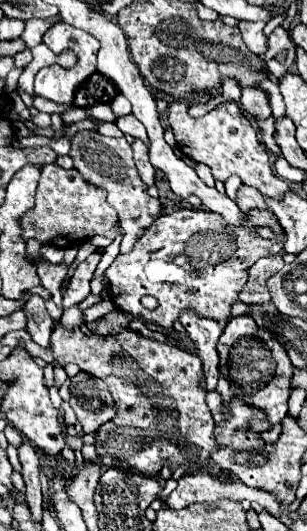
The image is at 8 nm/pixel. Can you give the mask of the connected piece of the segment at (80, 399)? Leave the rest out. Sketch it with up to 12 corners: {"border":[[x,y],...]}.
{"border":[[71,378],[69,404],[85,434],[113,420],[105,382]]}

